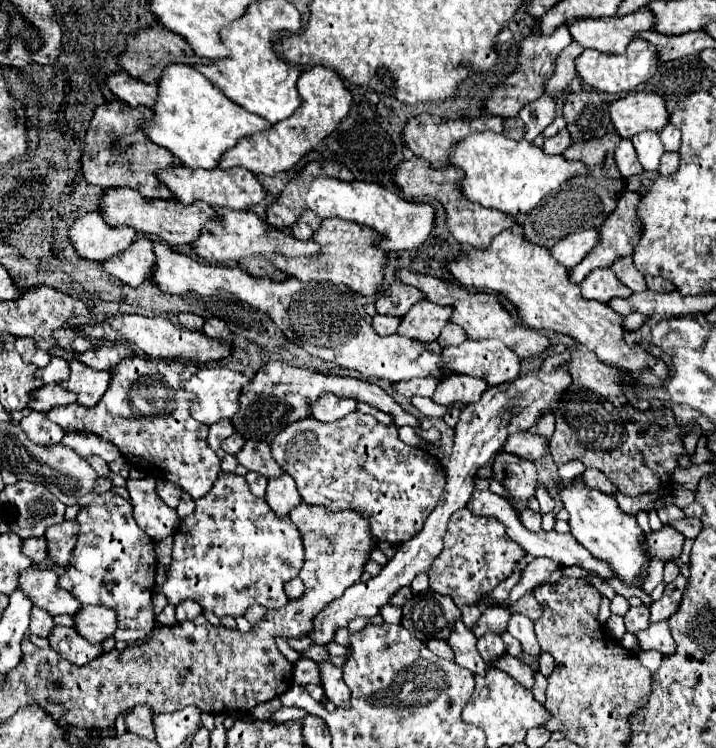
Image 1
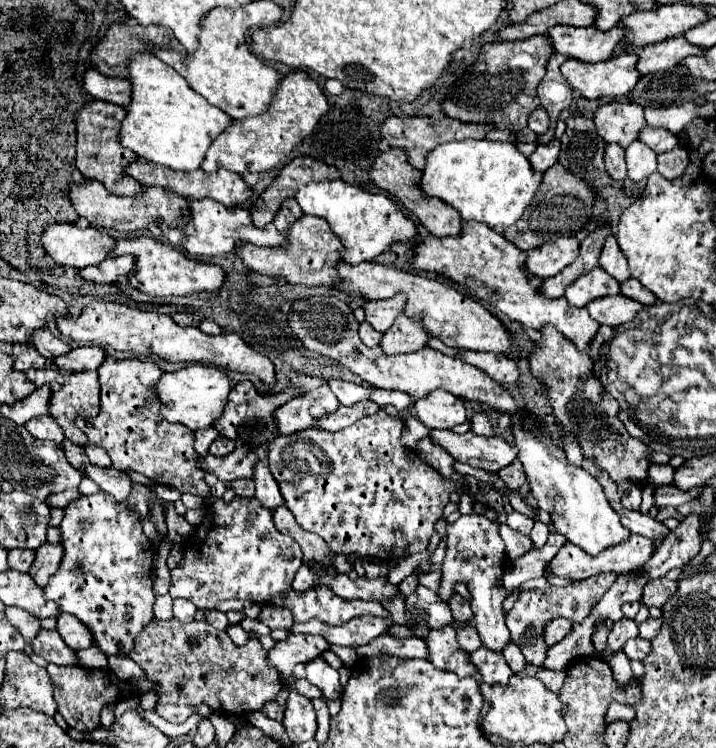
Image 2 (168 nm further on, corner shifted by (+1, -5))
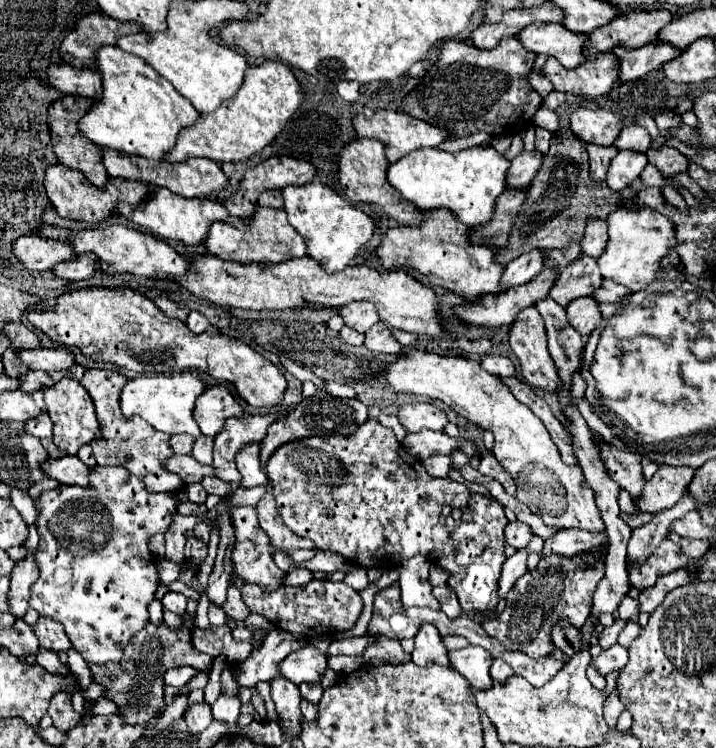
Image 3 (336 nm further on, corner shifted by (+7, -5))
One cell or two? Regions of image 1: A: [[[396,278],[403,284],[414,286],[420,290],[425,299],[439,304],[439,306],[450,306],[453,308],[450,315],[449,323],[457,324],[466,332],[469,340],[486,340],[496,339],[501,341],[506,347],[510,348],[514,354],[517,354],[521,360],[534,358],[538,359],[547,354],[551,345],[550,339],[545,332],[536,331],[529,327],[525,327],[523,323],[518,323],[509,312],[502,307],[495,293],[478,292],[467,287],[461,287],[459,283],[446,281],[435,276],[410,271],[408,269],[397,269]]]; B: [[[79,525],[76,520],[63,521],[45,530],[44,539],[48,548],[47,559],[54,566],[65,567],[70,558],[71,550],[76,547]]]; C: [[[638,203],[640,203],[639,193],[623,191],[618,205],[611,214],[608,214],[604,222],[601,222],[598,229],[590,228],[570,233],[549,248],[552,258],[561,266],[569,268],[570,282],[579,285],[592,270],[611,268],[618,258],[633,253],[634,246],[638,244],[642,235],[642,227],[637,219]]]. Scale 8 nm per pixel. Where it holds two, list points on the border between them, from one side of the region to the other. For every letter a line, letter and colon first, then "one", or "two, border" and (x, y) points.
A: one
B: one
C: two, border (597, 229), (598, 239), (596, 244), (576, 265), (569, 269)

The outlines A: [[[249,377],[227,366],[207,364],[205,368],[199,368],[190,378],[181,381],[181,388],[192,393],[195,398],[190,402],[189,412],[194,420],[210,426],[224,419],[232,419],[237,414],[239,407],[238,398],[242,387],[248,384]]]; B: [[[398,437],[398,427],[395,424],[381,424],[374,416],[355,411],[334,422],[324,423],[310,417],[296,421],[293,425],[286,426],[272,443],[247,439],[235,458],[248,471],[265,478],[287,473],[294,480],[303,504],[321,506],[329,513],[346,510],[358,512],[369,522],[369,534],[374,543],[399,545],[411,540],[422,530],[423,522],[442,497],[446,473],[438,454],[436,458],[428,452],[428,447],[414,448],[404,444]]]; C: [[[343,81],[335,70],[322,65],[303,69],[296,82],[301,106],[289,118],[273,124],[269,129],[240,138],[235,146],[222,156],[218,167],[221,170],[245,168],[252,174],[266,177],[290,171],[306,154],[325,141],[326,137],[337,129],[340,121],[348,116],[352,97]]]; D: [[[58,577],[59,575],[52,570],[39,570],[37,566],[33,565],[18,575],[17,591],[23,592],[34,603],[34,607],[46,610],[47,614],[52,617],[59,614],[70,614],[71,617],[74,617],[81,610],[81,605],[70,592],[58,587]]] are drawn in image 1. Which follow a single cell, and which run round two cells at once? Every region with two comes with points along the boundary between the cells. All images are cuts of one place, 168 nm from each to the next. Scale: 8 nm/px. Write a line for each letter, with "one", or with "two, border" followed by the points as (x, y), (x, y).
A: one
B: two, border (269, 443), (272, 457), (283, 472)
C: one
D: one

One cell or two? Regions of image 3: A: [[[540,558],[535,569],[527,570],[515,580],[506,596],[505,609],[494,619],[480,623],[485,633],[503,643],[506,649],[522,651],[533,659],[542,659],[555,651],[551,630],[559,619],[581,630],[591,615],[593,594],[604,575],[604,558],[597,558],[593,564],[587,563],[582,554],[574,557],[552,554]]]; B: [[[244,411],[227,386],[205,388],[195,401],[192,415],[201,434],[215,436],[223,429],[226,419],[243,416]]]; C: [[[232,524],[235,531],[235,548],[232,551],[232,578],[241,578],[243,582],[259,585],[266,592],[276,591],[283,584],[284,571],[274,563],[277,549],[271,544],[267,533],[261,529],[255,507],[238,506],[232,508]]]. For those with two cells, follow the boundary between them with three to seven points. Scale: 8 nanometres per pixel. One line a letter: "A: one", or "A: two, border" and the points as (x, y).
A: one
B: one
C: one

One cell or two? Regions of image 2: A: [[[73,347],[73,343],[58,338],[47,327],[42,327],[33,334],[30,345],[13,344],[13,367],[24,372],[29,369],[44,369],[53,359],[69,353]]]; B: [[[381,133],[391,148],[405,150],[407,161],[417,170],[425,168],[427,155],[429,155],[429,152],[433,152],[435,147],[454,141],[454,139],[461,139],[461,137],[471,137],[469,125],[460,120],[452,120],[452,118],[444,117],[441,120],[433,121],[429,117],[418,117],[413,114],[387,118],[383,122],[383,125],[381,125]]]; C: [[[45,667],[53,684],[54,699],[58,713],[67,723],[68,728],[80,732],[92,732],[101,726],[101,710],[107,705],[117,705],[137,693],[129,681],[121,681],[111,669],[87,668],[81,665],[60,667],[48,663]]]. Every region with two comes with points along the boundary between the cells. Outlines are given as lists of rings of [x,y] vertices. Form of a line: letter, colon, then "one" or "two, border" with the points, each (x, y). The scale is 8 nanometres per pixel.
A: two, border (30, 344), (40, 353), (49, 362)
B: one
C: one

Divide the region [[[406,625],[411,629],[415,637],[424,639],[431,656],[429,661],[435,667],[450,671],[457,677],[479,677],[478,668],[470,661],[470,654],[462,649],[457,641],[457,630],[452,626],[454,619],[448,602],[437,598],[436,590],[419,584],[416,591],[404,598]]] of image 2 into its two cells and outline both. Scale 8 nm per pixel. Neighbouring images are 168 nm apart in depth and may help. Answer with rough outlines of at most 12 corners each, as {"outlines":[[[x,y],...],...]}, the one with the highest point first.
{"outlines":[[[419,584],[404,598],[415,637],[444,630],[454,619],[436,590]],[[453,626],[425,638],[435,667],[479,677]]]}

